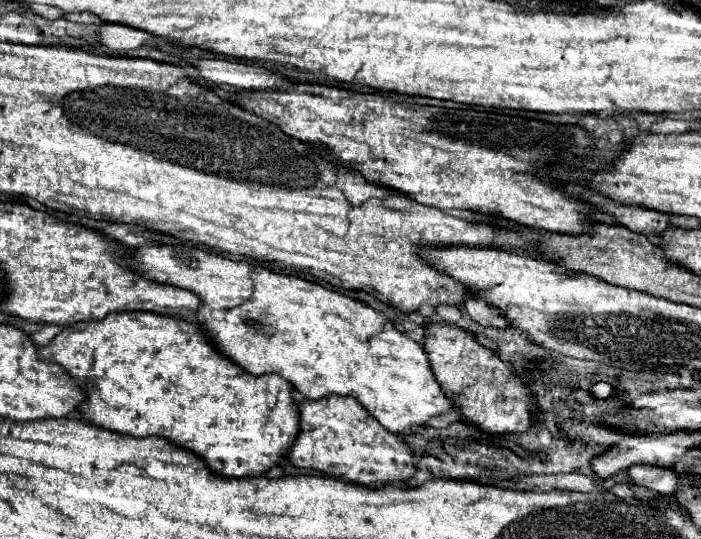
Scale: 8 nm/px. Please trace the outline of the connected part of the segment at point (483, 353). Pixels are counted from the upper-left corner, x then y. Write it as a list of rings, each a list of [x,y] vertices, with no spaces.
[[[426,322],[424,326],[424,350],[430,360],[430,368],[448,400],[454,400],[454,408],[462,420],[482,432],[502,434],[502,432],[528,432],[532,426],[530,402],[534,396],[522,384],[520,378],[512,374],[512,368],[494,356],[488,348],[480,346],[472,332],[458,326]]]

